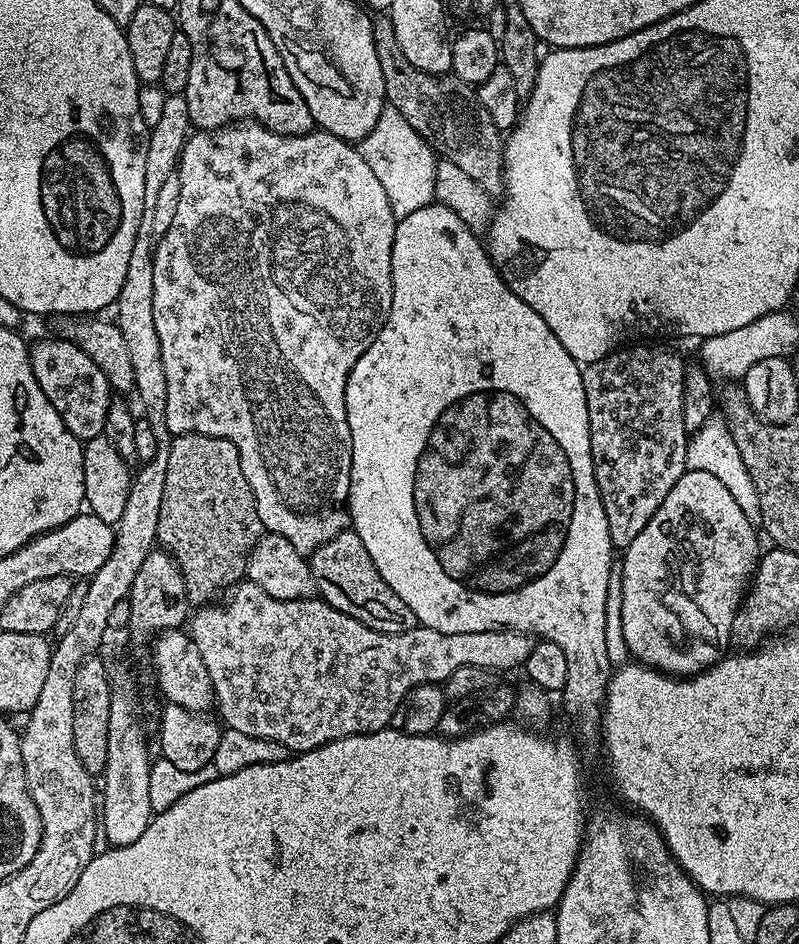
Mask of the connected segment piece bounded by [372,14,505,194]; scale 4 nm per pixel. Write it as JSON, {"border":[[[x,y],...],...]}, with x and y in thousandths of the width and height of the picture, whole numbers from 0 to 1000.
{"border":[[[486,15],[472,16],[466,22],[466,31],[473,70],[478,70],[482,107],[498,117],[498,121],[503,121],[503,125],[508,125],[508,129],[513,129],[513,133],[518,133],[526,145],[539,153],[554,168],[588,184],[608,203],[630,204],[632,145],[626,136],[618,133],[613,121],[601,113],[596,93],[578,87],[568,78],[541,81],[523,74],[498,47]]]}

